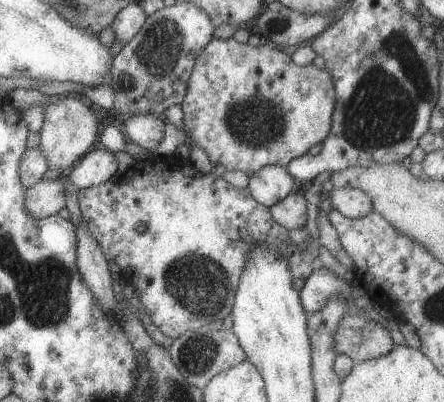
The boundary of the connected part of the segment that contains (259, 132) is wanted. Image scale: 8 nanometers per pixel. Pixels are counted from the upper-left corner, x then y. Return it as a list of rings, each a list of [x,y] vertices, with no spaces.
[[[214,38],[212,41],[209,41],[204,53],[201,53],[201,55],[197,57],[192,75],[189,77],[187,94],[185,100],[181,103],[181,108],[184,113],[183,125],[185,125],[185,131],[189,133],[193,142],[200,149],[207,151],[207,156],[214,165],[223,165],[228,171],[242,171],[249,177],[255,175],[259,169],[267,165],[279,165],[283,168],[287,168],[287,165],[293,161],[293,159],[308,154],[309,149],[314,145],[324,143],[332,127],[332,116],[336,105],[335,95],[335,83],[333,77],[331,77],[331,73],[329,73],[326,67],[319,69],[313,63],[299,67],[287,53],[284,53],[284,51],[277,46],[269,47],[268,45],[260,44],[258,47],[252,47],[249,43],[237,43],[233,38]]]

